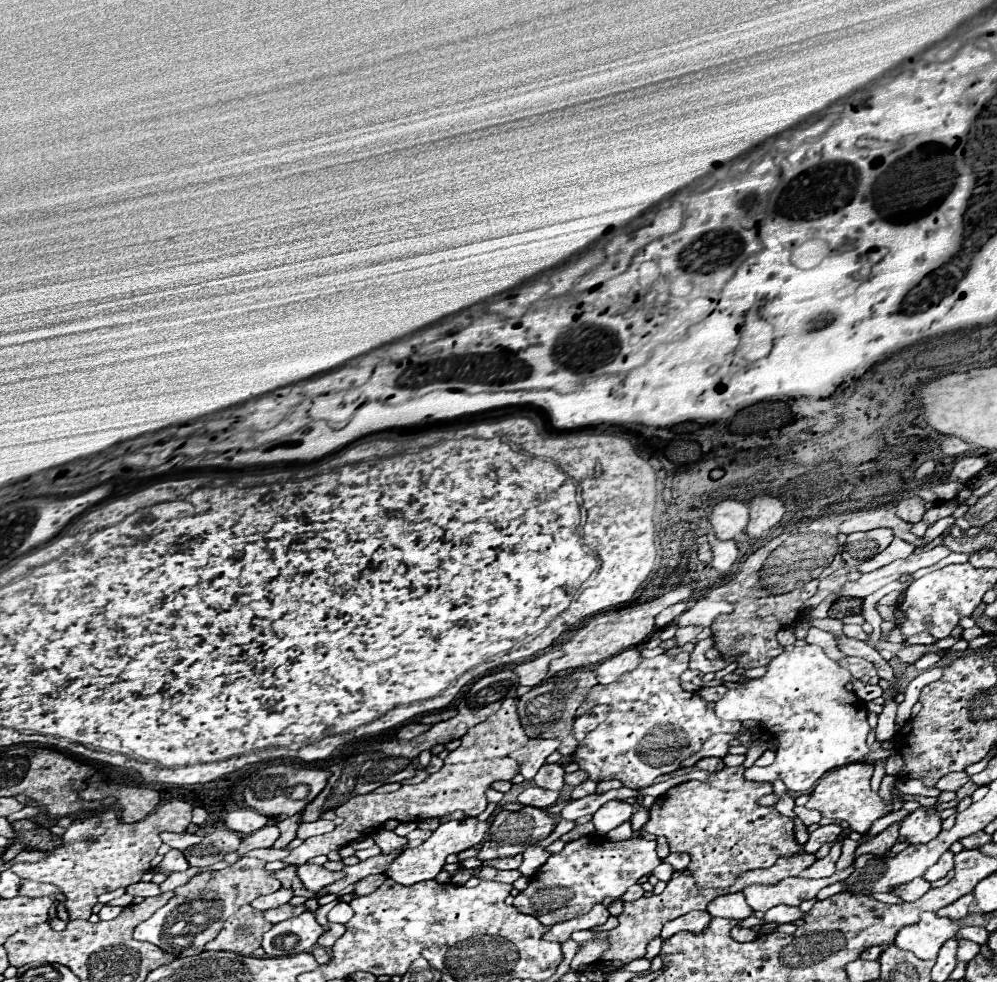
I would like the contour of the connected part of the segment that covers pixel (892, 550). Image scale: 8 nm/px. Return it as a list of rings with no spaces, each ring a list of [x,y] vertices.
[[[893,539],[893,543],[891,543],[885,551],[881,551],[881,553],[875,555],[873,559],[861,563],[861,565],[857,567],[857,571],[859,571],[859,573],[875,571],[875,569],[879,569],[879,567],[883,567],[883,565],[889,565],[891,561],[909,557],[913,551],[915,551],[915,545],[911,545],[911,543],[907,543],[907,541],[901,541],[901,539]]]

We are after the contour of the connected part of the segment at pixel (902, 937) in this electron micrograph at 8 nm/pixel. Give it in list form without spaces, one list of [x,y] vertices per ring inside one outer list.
[[[923,913],[917,923],[903,927],[897,933],[895,945],[903,951],[915,953],[919,959],[937,959],[941,945],[955,937],[957,929],[957,923],[951,919],[941,919],[935,913]]]

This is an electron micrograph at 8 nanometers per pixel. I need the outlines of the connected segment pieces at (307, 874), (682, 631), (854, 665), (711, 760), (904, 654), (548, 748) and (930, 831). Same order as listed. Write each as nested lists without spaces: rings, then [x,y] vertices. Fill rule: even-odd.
[[[305,863],[305,865],[299,865],[299,867],[297,867],[297,877],[301,879],[301,883],[305,885],[307,891],[319,893],[323,887],[327,887],[327,885],[335,883],[337,879],[341,879],[341,877],[343,877],[343,871],[331,873],[331,871],[327,871],[325,867]]]
[[[677,627],[677,635],[675,635],[677,645],[681,647],[681,645],[685,645],[685,643],[693,641],[699,633],[701,633],[701,629],[699,629],[699,627]]]
[[[847,657],[845,661],[839,661],[839,665],[843,665],[845,669],[849,669],[855,679],[867,679],[867,669],[873,667],[869,661],[857,659],[857,657]]]
[[[705,757],[705,759],[699,759],[695,763],[697,769],[703,769],[707,773],[715,773],[715,771],[721,771],[725,767],[725,763],[719,759],[719,757]]]
[[[910,645],[898,652],[897,656],[902,662],[914,664],[922,656],[940,651],[935,645]]]
[[[531,739],[527,743],[527,747],[521,749],[521,759],[519,759],[519,769],[521,775],[531,781],[533,775],[539,771],[539,767],[545,763],[545,759],[559,747],[559,743],[555,741],[547,741],[547,739]]]
[[[923,807],[913,811],[907,819],[903,819],[899,827],[899,835],[905,837],[905,843],[917,845],[931,841],[941,831],[941,819],[937,813],[927,815]]]

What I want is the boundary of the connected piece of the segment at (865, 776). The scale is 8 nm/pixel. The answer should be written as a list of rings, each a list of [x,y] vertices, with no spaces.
[[[851,763],[851,765],[843,765],[835,771],[829,771],[825,777],[819,779],[819,783],[813,789],[805,807],[821,811],[821,815],[829,817],[829,819],[843,819],[851,825],[853,831],[863,835],[865,831],[869,831],[869,827],[875,819],[893,811],[891,805],[887,805],[877,793],[871,791],[871,787],[869,787],[871,775],[873,775],[873,765],[865,765],[865,763]]]

